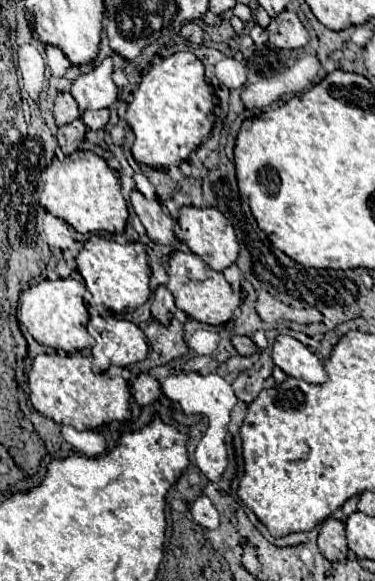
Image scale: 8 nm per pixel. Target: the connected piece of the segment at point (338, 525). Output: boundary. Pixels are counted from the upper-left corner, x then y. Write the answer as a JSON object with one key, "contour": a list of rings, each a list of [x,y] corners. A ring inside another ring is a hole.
{"contour":[[[333,517],[325,519],[319,531],[319,549],[329,561],[343,561],[349,553],[345,539],[345,525]]]}

